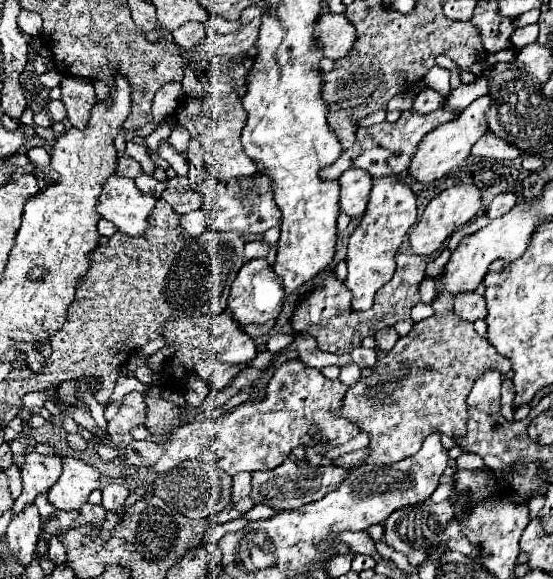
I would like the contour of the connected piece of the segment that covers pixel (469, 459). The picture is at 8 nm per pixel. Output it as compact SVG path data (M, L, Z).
M462 453L456 459L456 463L458 463L458 469L464 469L464 467L466 469L484 469L484 461L474 453Z

